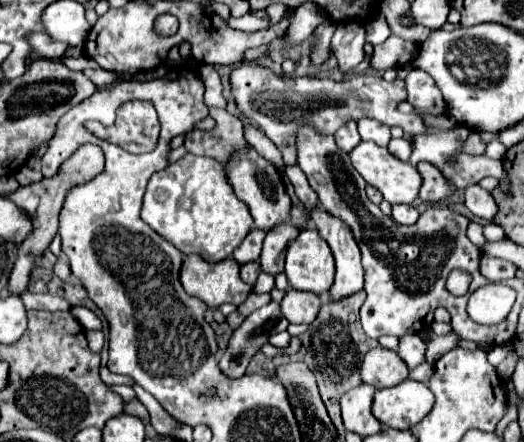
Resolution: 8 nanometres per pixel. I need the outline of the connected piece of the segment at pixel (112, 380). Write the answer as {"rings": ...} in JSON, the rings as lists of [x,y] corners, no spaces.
{"rings":[[[106,366],[100,370],[100,376],[102,376],[102,380],[104,380],[108,386],[118,386],[118,384],[134,386],[134,380],[132,380],[132,378],[128,378],[128,376],[116,376],[116,374],[112,374]]]}

